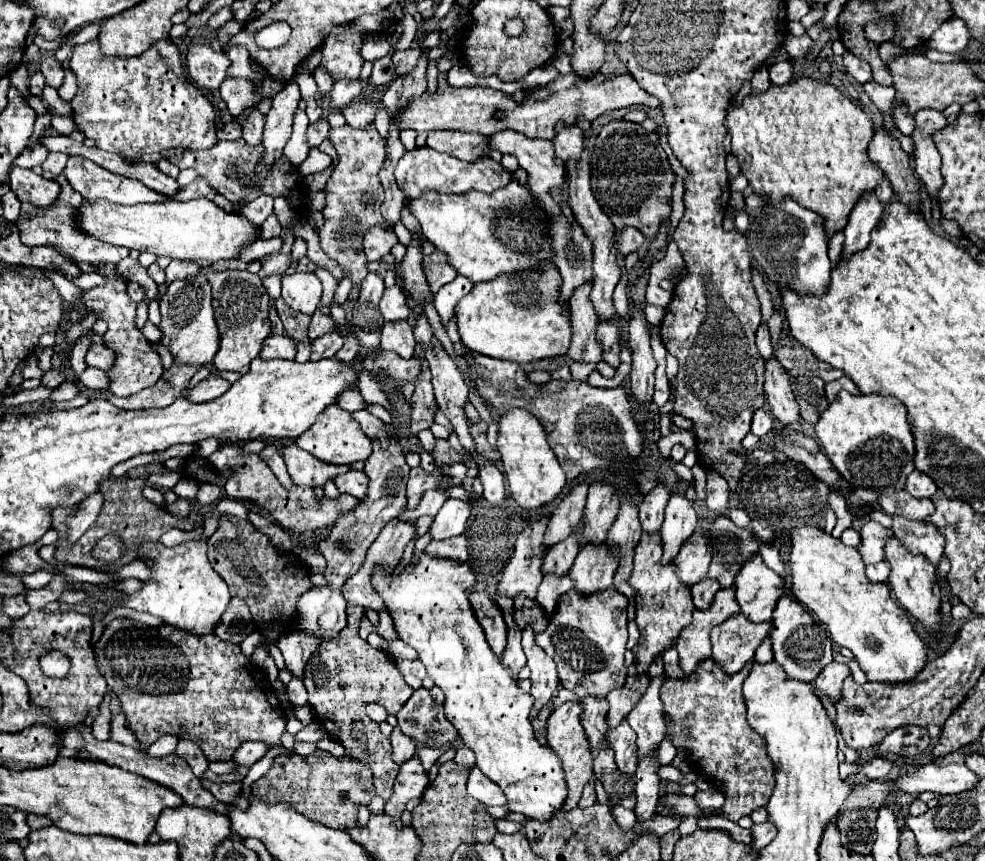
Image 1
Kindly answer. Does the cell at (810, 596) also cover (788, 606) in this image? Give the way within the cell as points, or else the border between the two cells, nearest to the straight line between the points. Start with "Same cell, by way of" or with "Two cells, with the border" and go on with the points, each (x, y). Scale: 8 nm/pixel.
Two cells, with the border (788, 591), (790, 595), (795, 597), (797, 602), (800, 602), (816, 618), (816, 621), (826, 627), (828, 635), (830, 635), (833, 644), (836, 646)

